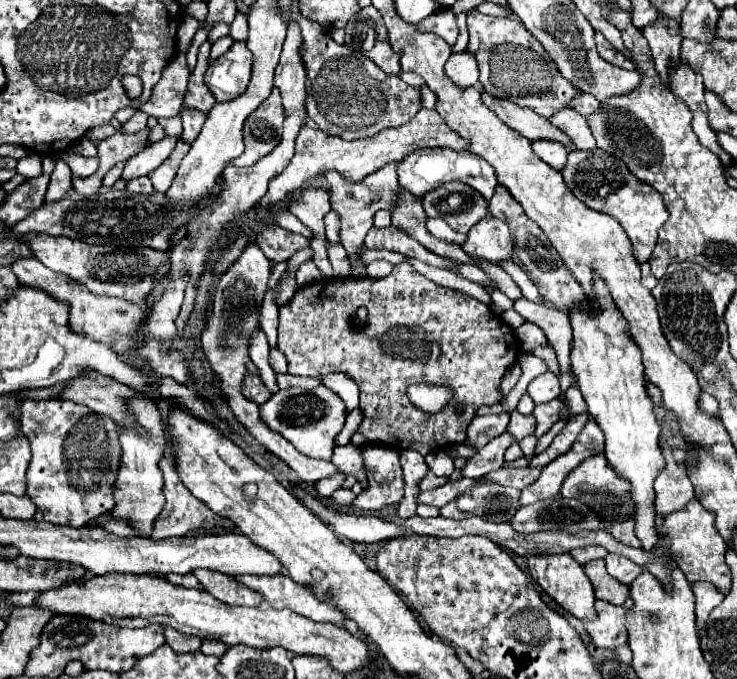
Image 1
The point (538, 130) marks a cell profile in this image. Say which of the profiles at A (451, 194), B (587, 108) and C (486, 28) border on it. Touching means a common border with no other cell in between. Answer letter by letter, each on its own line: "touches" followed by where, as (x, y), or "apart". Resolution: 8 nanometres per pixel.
A: apart
B: apart
C: touches (515, 103)

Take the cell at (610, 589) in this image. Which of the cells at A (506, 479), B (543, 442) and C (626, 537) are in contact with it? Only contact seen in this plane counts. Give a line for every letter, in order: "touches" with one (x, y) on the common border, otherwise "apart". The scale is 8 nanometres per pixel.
A: apart
B: apart
C: apart

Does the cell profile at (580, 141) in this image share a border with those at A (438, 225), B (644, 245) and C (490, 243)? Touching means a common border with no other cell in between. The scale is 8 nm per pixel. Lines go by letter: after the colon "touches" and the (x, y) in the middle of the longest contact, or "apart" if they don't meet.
A: apart
B: touches (585, 150)
C: apart

